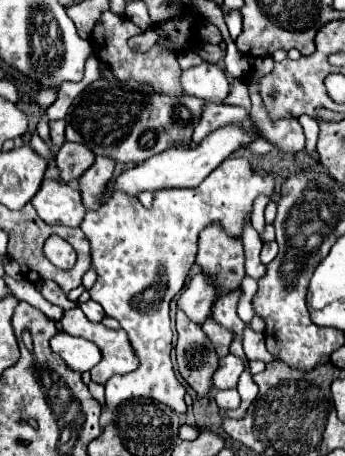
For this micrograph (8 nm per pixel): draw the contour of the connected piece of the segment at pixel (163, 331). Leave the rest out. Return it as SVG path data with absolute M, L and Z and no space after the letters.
M229 157L195 189L157 191L151 209L135 203L125 193L115 193L97 211L87 211L81 229L91 241L93 267L97 271L97 283L89 289L89 295L103 307L107 317L119 321L139 359L137 371L113 375L105 383L109 409L133 397L153 397L179 413L187 411L183 401L187 389L179 383L171 361L173 330L169 303L181 291L195 263L199 233L217 223L227 235L241 239L259 195L273 199L273 177L253 173L243 157Z

